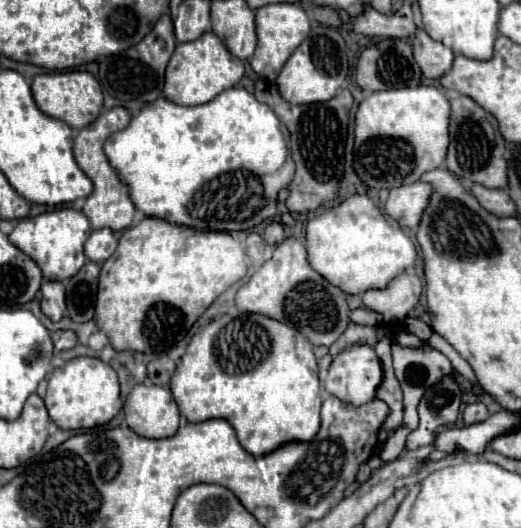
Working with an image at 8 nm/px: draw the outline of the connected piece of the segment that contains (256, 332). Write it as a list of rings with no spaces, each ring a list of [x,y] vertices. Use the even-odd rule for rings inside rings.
[[[239,314],[237,318],[231,318],[231,316],[221,316],[219,320],[211,322],[209,326],[197,330],[197,334],[193,336],[193,340],[189,342],[187,346],[187,352],[185,356],[181,358],[181,362],[177,364],[177,370],[171,378],[171,392],[173,392],[173,398],[179,406],[179,412],[189,420],[189,422],[205,422],[205,420],[211,420],[211,418],[225,418],[237,432],[237,438],[241,442],[241,446],[253,454],[253,456],[263,456],[263,454],[269,454],[289,442],[311,442],[319,430],[319,424],[321,424],[321,418],[319,418],[319,410],[321,410],[321,394],[319,394],[319,374],[317,374],[317,360],[313,356],[313,344],[295,328],[279,322],[279,320],[273,320],[273,318],[267,318],[263,314]]]

